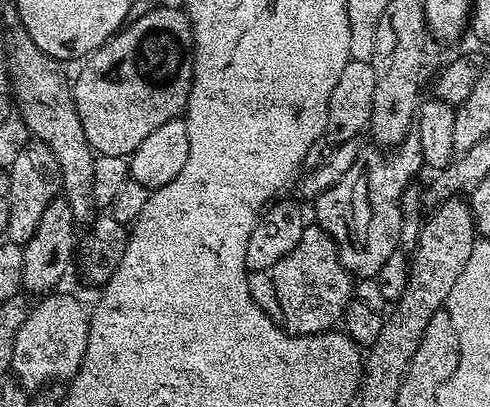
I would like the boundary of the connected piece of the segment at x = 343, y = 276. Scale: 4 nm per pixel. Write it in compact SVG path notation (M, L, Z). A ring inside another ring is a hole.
M308 225L300 233L296 249L276 261L270 276L280 300L281 326L292 335L321 335L331 330L352 302L352 276L344 269L332 237L317 225Z

